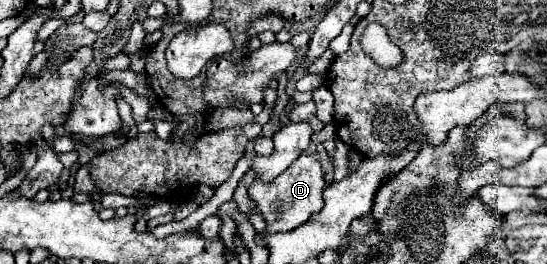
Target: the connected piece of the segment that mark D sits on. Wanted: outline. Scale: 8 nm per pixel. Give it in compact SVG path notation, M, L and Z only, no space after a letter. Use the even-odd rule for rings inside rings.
M300 156L298 160L292 162L292 166L282 172L278 178L274 178L274 182L260 182L254 180L252 186L248 188L248 194L256 200L258 208L262 210L262 216L268 224L266 232L288 232L298 228L300 224L304 224L312 214L316 214L316 210L322 210L324 202L322 202L322 190L326 188L326 178L324 178L324 170L318 162L316 156ZM274 208L286 208L282 212L274 212Z

